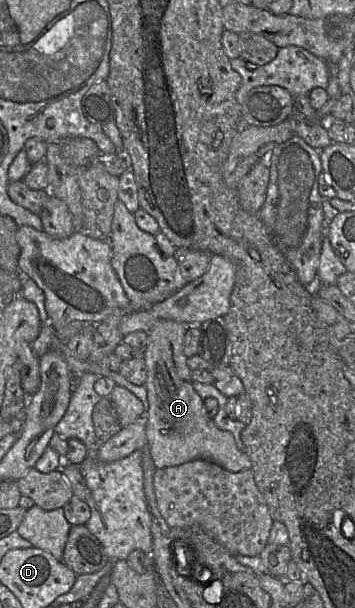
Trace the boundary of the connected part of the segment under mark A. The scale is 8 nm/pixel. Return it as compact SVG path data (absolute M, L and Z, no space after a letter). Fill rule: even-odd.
M160 319L148 331L144 352L149 403L146 434L154 464L160 469L201 459L214 462L232 473L250 470L252 462L248 455L238 449L231 432L216 426L206 412L203 399L192 386L194 381L183 352L188 327L189 324Z

